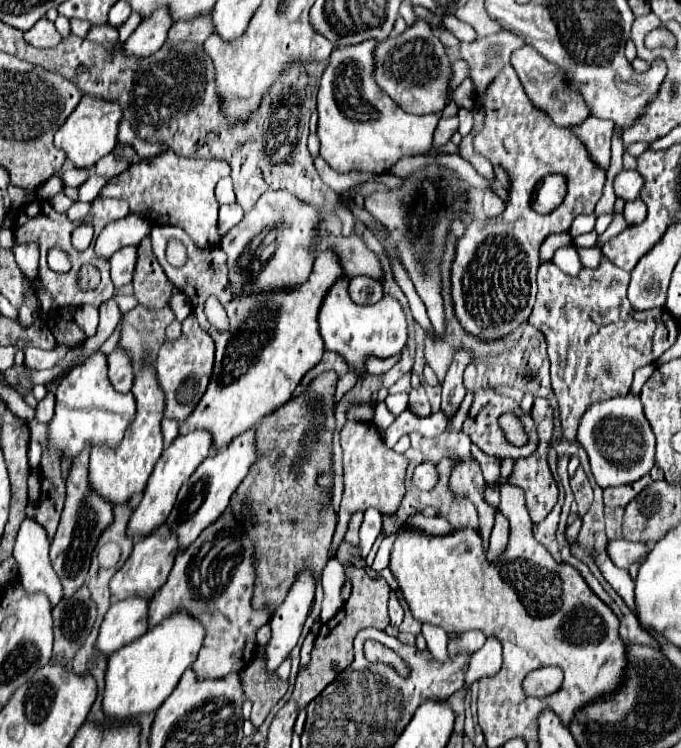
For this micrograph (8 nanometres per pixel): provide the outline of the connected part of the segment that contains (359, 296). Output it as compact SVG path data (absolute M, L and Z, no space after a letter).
M352 278L348 292L356 304L374 304L382 298L380 282L374 282L372 278Z

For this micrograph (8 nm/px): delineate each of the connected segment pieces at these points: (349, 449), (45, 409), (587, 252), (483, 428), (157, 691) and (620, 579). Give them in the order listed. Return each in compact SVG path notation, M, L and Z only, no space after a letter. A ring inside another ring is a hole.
M348 420L340 431L340 442L343 450L343 480L344 491L342 504L338 510L338 524L332 536L332 544L338 546L346 534L346 526L350 516L356 510L376 508L380 512L392 510L392 506L400 506L404 488L404 472L406 472L406 458L390 448L384 446L376 426L372 422L356 422Z
M48 392L48 394L38 402L38 406L36 406L36 420L46 424L46 422L50 422L52 412L54 412L54 394Z
M576 246L576 250L578 250L578 256L580 256L580 262L584 264L584 266L598 266L598 262L600 262L600 248L598 246L594 246L594 248L580 248L580 246Z
M480 392L474 396L474 404L468 412L468 415L463 423L463 432L467 434L472 442L476 442L486 454L494 454L498 458L520 458L520 456L526 456L526 454L532 454L534 448L536 448L536 432L534 432L534 424L532 424L532 418L528 414L522 414L520 406L514 404L510 398L498 394L498 392ZM504 412L512 412L512 414L518 414L520 422L524 424L524 432L528 436L528 442L522 444L522 446L514 446L510 444L506 438L504 438L504 430L498 422L498 418L504 414Z
M184 612L172 614L166 622L160 622L144 636L132 644L116 650L108 658L106 678L104 678L104 696L102 710L106 716L116 720L134 718L138 714L154 712L158 706L172 694L180 676L198 656L198 650L204 640L204 628L200 622L190 618Z
M598 554L596 564L598 564L600 572L604 574L604 578L610 582L610 586L624 598L624 602L630 606L630 610L636 612L634 610L634 580L630 578L630 574L622 568L614 566L606 554Z

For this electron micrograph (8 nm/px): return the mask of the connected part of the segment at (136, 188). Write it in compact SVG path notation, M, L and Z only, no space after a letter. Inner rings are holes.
M166 150L158 156L130 164L124 172L110 178L96 200L126 200L132 214L142 214L152 224L180 226L200 248L210 248L218 246L222 240L218 232L218 200L214 196L214 188L216 182L224 176L230 176L230 166L218 158L190 160Z

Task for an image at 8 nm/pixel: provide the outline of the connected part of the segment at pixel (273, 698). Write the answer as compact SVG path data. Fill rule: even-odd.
M254 658L250 666L240 670L240 682L244 696L252 700L254 718L262 718L262 720L252 720L254 728L258 728L272 710L272 706L286 694L288 682L276 678L276 674L266 672L262 658Z

